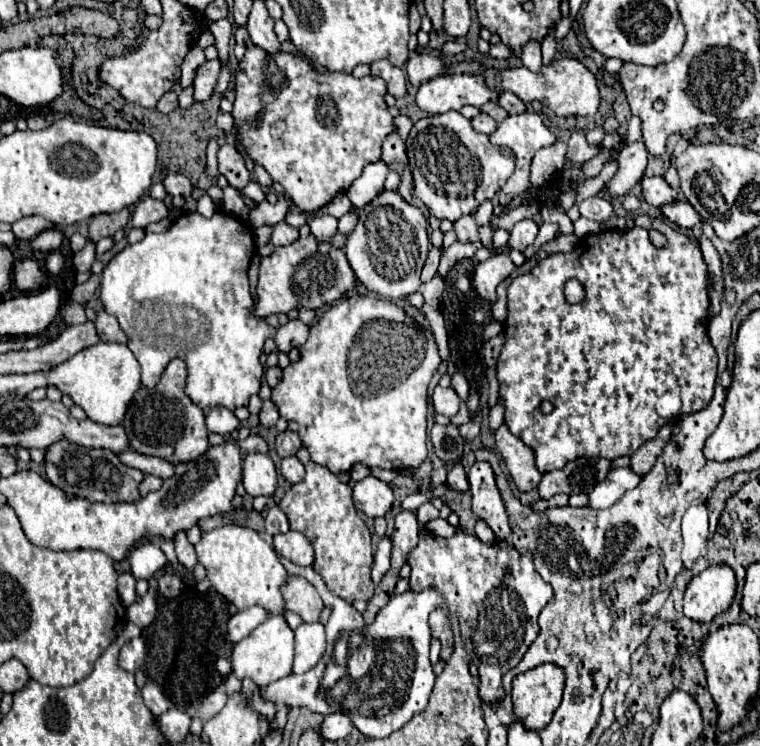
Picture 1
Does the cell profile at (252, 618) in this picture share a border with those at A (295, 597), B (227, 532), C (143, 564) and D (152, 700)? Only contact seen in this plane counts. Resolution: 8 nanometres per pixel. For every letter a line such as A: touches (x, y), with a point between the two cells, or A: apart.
A: apart
B: touches (258, 605)
C: apart
D: apart

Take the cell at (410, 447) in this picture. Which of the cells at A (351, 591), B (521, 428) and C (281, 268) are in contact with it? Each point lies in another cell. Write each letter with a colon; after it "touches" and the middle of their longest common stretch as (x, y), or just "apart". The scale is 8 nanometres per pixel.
A: touches (324, 467)
B: apart
C: touches (336, 300)

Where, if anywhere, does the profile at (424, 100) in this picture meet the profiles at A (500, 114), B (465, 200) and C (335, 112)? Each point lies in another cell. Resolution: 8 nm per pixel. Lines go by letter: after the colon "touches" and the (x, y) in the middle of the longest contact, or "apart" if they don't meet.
A: touches (488, 102)
B: touches (444, 112)
C: apart

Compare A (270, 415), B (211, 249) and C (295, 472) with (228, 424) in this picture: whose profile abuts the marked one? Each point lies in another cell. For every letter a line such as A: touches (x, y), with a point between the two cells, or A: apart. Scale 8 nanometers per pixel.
A: apart
B: touches (219, 406)
C: apart

